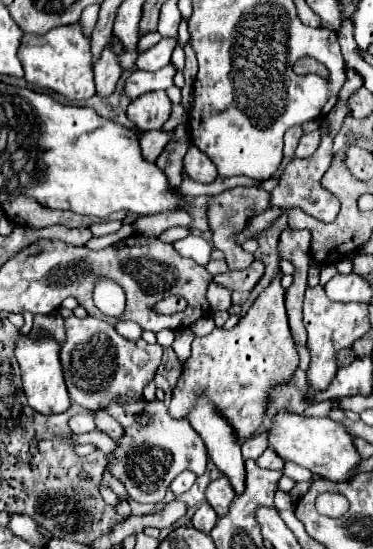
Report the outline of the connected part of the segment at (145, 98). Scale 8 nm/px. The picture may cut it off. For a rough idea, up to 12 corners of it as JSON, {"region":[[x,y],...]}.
{"region":[[161,90],[129,104],[127,118],[143,132],[159,130],[171,114]]}

